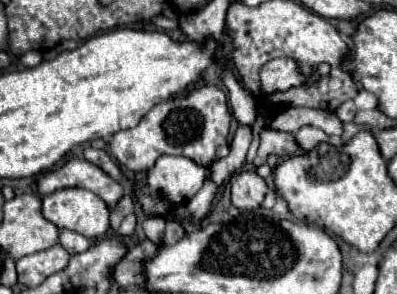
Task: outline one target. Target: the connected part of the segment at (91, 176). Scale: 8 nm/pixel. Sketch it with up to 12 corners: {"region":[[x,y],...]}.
{"region":[[86,159],[42,173],[40,195],[82,187],[114,207],[124,189]]}

